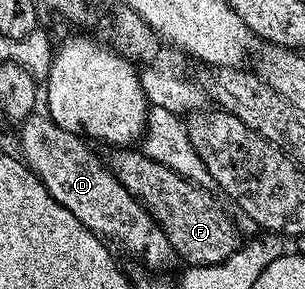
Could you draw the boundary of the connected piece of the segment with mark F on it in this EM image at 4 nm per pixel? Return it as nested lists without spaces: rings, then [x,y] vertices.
[[[118,147],[108,157],[110,170],[138,198],[168,235],[175,256],[187,266],[214,266],[230,258],[241,246],[238,231],[227,213],[201,184],[193,183],[168,166],[148,158],[141,150]]]

